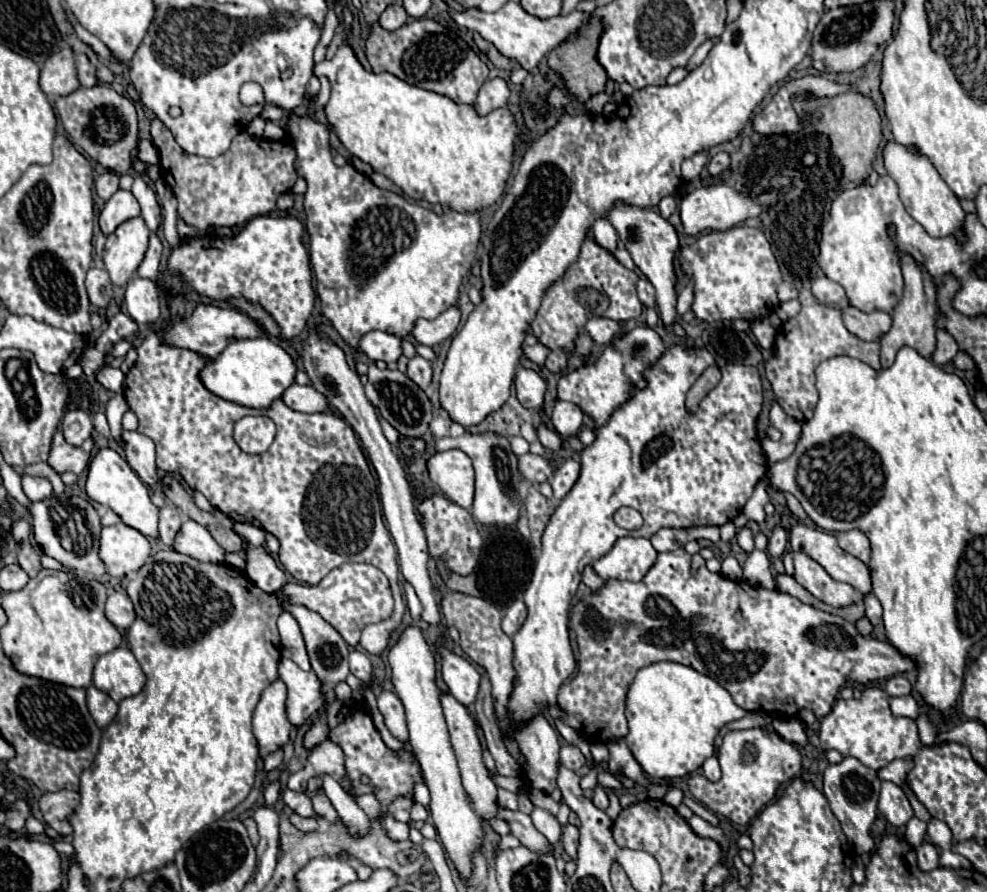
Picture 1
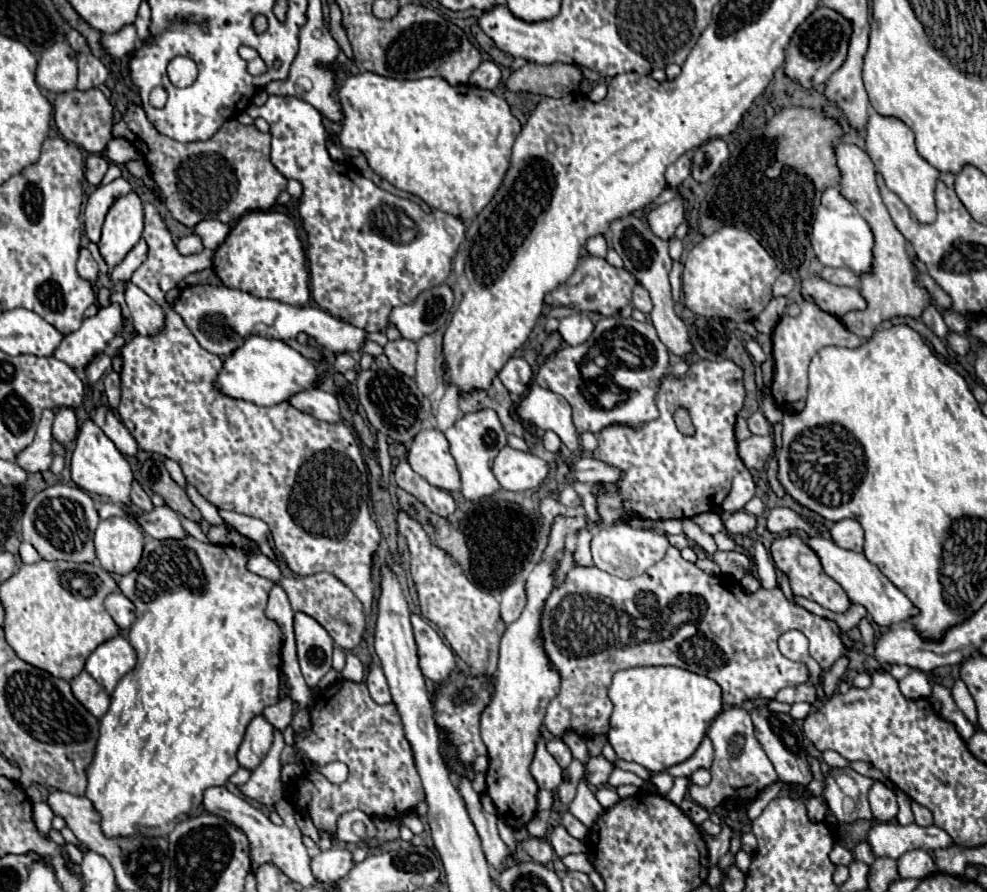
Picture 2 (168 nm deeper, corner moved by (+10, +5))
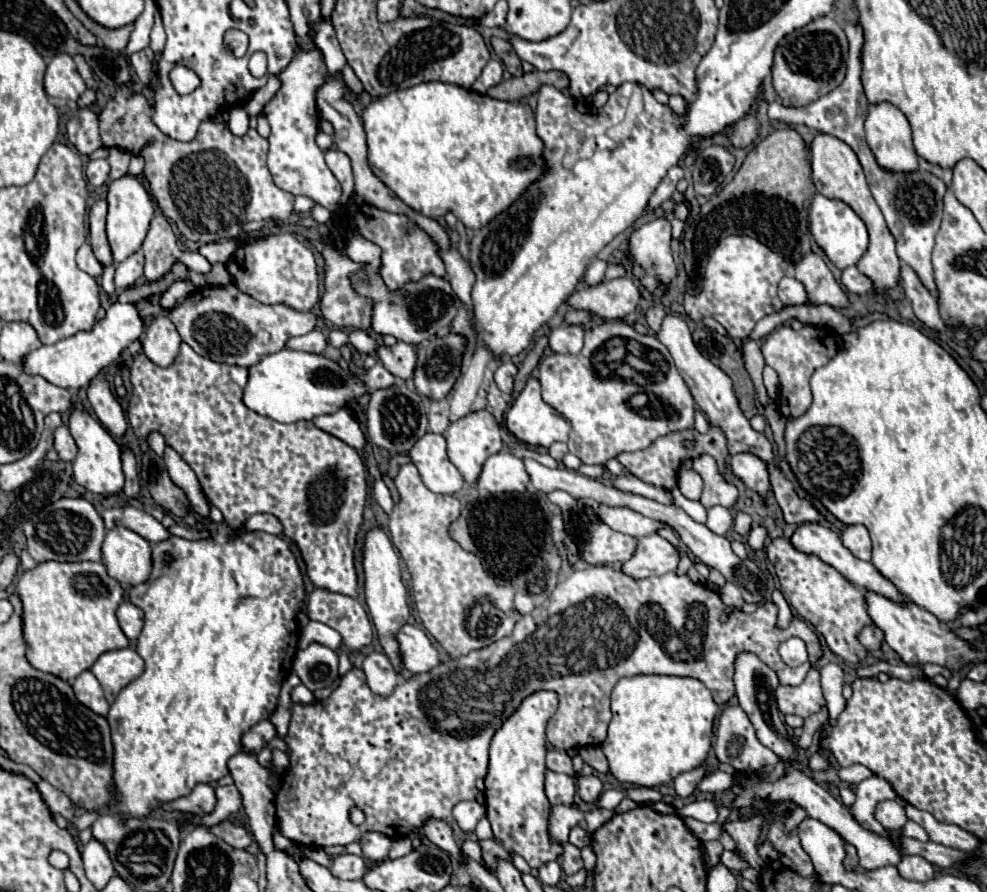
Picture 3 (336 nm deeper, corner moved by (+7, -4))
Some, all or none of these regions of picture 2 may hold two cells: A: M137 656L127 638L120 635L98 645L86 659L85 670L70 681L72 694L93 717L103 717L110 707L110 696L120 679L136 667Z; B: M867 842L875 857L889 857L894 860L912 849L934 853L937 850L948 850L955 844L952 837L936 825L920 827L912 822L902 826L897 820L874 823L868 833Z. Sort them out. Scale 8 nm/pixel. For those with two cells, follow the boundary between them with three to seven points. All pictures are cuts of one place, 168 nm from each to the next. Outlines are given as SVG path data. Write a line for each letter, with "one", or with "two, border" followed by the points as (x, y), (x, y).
A: two, border (85, 669), (98, 683), (109, 696)
B: one

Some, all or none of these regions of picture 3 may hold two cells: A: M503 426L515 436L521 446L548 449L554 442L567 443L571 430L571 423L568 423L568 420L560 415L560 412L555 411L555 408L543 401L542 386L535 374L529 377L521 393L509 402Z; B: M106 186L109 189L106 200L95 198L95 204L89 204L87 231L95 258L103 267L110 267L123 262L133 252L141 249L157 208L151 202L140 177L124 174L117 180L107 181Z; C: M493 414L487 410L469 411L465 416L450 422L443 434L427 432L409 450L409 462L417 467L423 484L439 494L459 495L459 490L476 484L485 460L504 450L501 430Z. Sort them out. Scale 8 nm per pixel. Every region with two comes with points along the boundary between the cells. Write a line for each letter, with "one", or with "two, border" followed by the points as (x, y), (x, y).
A: one
B: two, border (106, 200), (105, 232), (114, 264)
C: two, border (443, 434), (448, 459), (458, 469), (467, 485)

